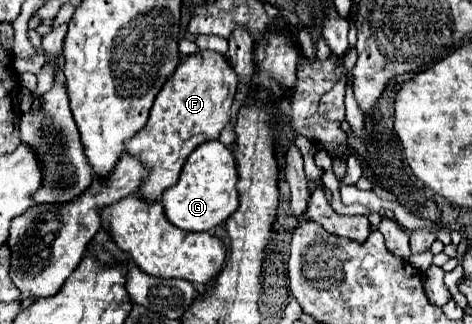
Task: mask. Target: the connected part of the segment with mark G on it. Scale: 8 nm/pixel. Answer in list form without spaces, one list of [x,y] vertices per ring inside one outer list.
[[[218,140],[204,142],[188,156],[180,180],[162,194],[162,206],[168,222],[188,232],[208,232],[214,226],[226,222],[238,208],[236,182],[238,174],[232,150]]]

